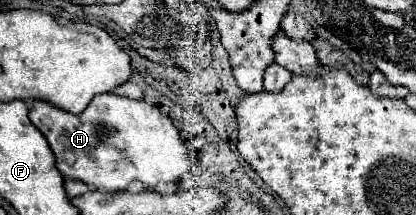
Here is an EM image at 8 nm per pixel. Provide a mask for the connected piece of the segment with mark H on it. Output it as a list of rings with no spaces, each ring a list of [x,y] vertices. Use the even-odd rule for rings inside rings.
[[[98,94],[92,98],[88,108],[82,114],[70,114],[62,108],[54,108],[46,100],[32,102],[30,122],[44,134],[54,156],[56,168],[68,180],[82,180],[88,186],[104,192],[120,192],[128,190],[134,180],[140,180],[144,188],[152,190],[158,182],[176,182],[180,180],[194,164],[196,154],[180,140],[176,126],[168,116],[164,116],[156,106],[144,100],[132,100],[116,94]]]

